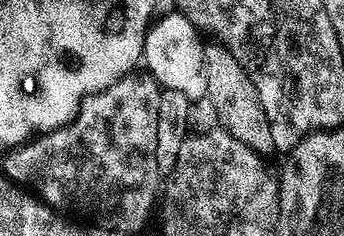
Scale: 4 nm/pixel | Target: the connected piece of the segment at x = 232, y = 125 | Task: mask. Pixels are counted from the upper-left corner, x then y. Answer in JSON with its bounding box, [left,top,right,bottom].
[203,44,276,156]

